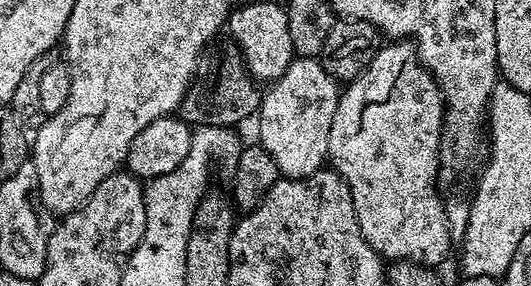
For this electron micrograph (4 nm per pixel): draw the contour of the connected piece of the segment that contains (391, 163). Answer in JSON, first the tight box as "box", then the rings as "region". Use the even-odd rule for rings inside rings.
{"box":[327,40,453,268],"region":[[[395,40],[380,45],[362,74],[340,93],[337,112],[333,112],[333,124],[329,128],[327,156],[335,173],[351,190],[361,236],[365,236],[376,254],[384,259],[422,262],[435,268],[453,247],[443,211],[444,200],[436,189],[442,135],[443,96],[410,41]]]}

